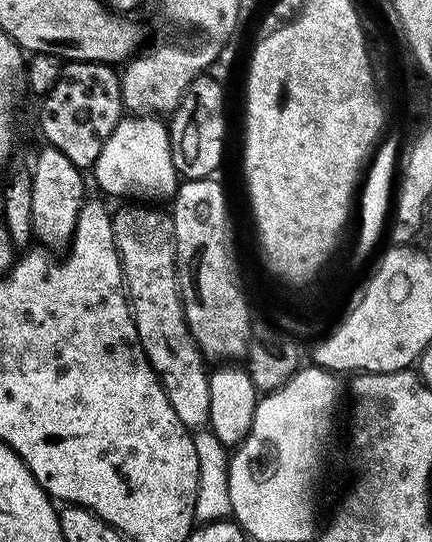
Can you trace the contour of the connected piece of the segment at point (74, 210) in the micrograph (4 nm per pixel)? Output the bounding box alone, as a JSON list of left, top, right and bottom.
[30,145,86,252]

